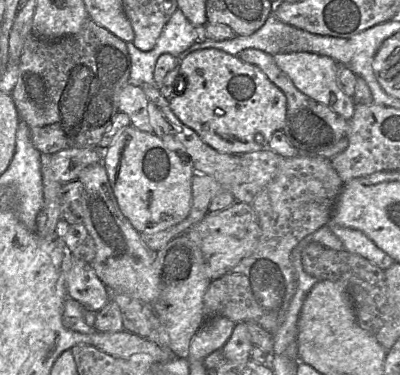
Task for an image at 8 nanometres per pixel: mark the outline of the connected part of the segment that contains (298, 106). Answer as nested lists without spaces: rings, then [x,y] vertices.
[[[248,48],[242,50],[237,56],[242,61],[262,70],[286,96],[286,118],[282,131],[289,143],[299,151],[299,155],[319,156],[319,153],[333,147],[342,139],[348,139],[349,121],[298,90],[289,76],[277,66],[272,55],[258,49]]]

